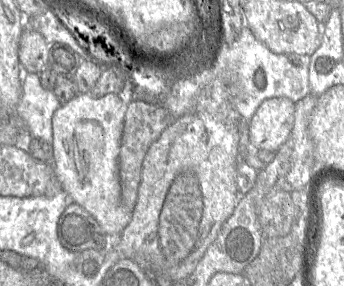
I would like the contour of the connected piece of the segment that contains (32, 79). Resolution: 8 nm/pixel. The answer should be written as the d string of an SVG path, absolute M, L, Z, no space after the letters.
M27 71L16 111L25 122L29 135L52 144L52 117L60 106L61 103L53 91L42 87L39 74Z

